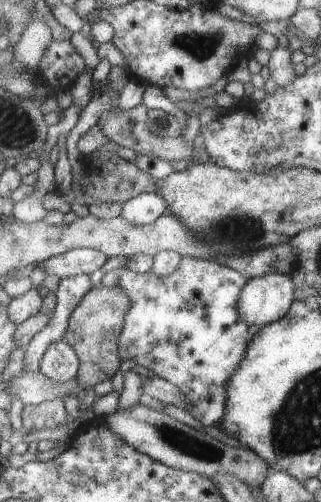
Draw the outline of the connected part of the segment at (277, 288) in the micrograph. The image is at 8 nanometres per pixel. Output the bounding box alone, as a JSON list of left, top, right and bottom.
[237,271,297,327]

